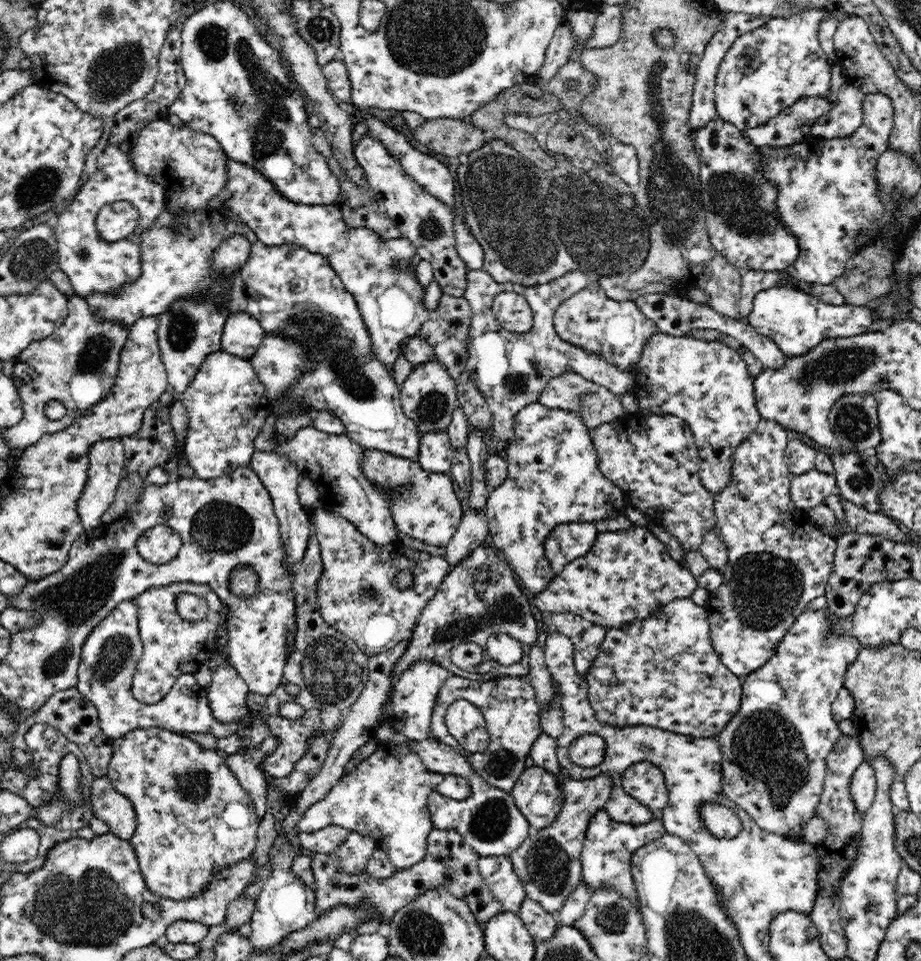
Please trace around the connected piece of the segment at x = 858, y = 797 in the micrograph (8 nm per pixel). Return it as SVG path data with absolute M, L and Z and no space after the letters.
M865 761L856 767L850 782L850 794L858 813L866 813L874 803L877 790L877 779L873 766Z

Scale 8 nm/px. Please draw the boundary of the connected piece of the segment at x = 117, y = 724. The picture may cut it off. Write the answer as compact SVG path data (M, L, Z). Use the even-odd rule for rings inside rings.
M134 599L121 602L107 614L86 637L82 645L76 688L98 711L99 725L112 740L131 730L156 727L173 733L208 732L216 739L232 736L238 729L249 727L257 717L246 709L244 720L222 724L214 718L207 701L207 687L196 684L195 675L186 676L185 690L172 690L156 704L144 704L134 698L131 684L136 666L143 653L139 635L138 605Z

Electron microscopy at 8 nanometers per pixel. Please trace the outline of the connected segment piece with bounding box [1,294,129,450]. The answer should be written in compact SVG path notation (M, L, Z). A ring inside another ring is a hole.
M75 294L68 298L68 316L62 322L62 326L56 328L52 336L41 341L31 342L28 348L24 348L23 352L14 360L14 373L11 374L11 379L18 389L23 404L23 415L18 424L1 431L6 446L10 447L10 450L16 448L24 450L46 434L65 430L87 408L99 403L109 393L114 378L119 373L122 348L124 348L128 336L129 330L124 324L97 318L86 300ZM53 400L60 401L66 407L67 413L61 419L52 420L46 416L45 406Z

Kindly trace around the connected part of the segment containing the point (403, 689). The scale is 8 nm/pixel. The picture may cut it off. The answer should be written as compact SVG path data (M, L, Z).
M418 660L404 670L393 682L391 726L403 733L407 740L418 742L431 739L431 716L442 686L453 674L429 660Z

